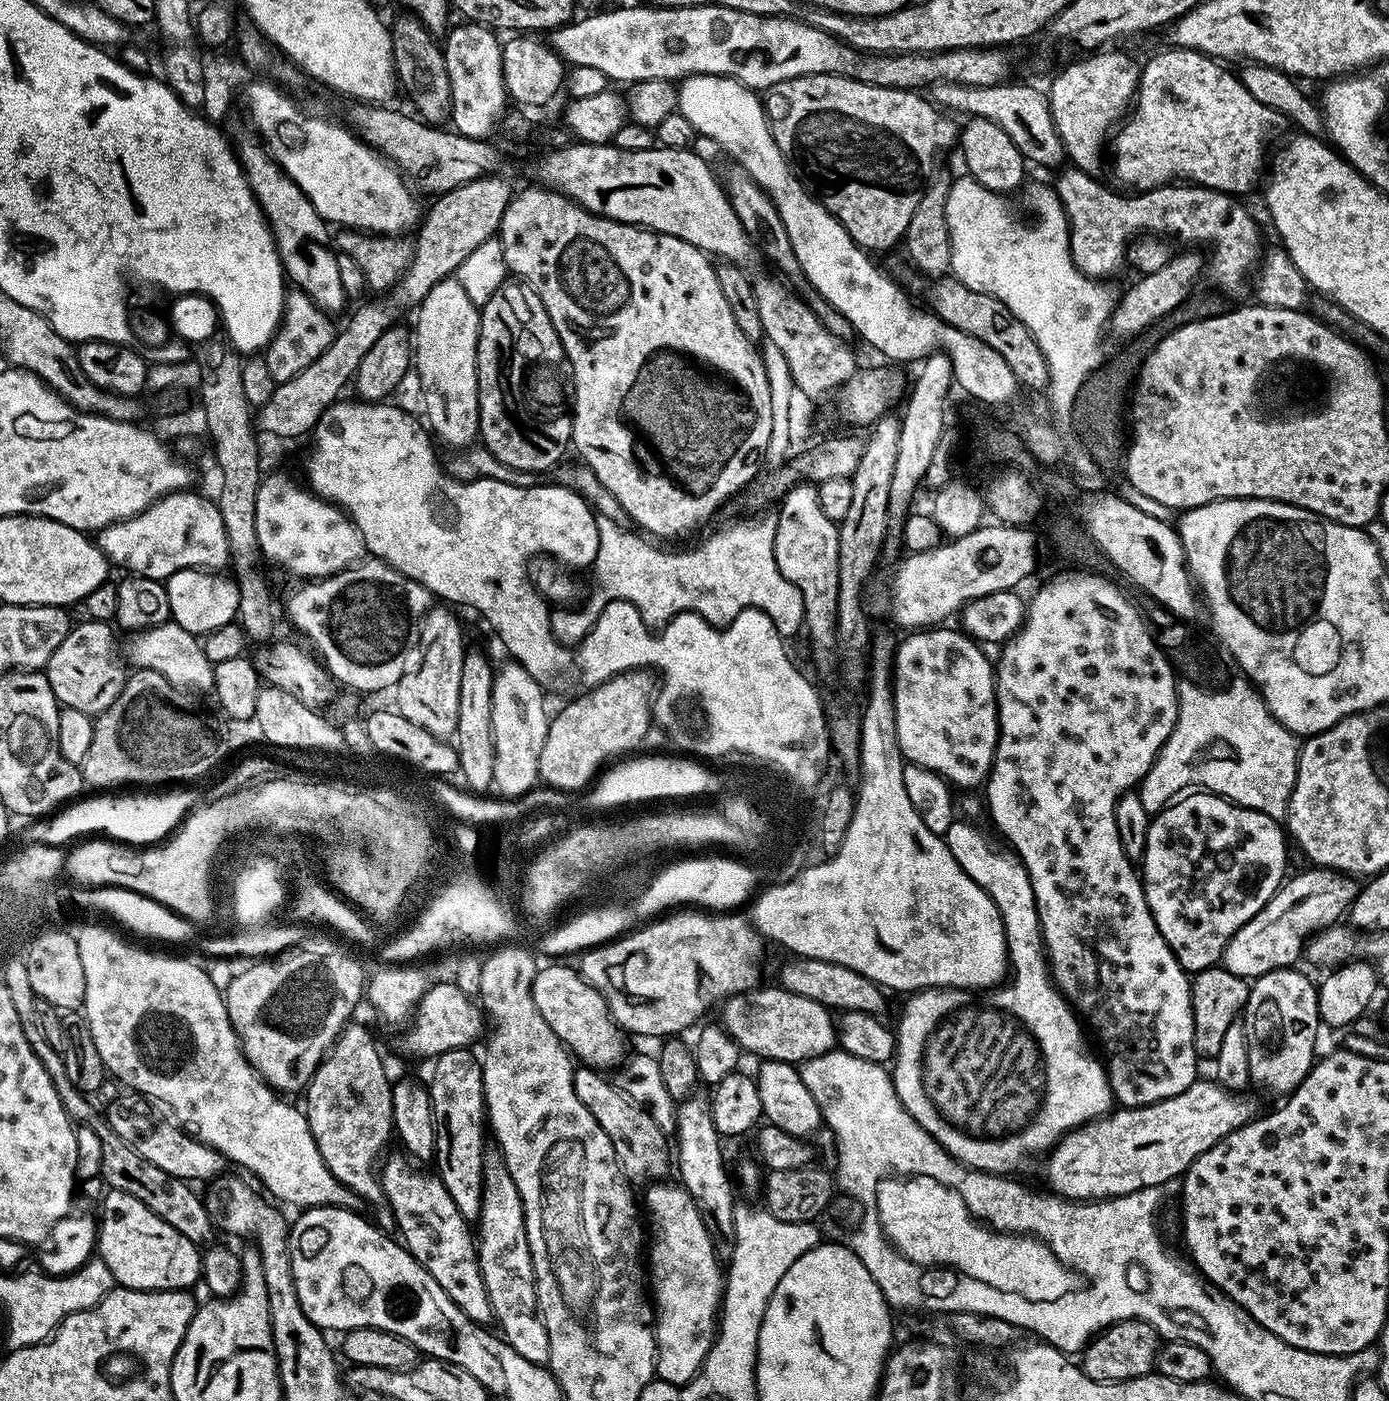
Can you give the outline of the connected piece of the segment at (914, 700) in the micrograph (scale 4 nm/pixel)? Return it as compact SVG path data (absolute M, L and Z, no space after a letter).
M933 626L927 630L916 630L897 643L896 659L892 661L896 741L907 763L936 772L956 788L976 790L979 784L981 787L987 781L988 773L992 771L996 743L1000 740L994 664L991 659L988 661L984 653L987 651L971 636L948 627Z

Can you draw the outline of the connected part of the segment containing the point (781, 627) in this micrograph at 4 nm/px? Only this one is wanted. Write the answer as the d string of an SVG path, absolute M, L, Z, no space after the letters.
M775 511L732 524L689 552L663 552L639 531L630 532L629 527L605 516L597 515L596 525L597 605L603 606L610 600L630 602L642 622L653 630L663 628L683 612L696 612L714 626L727 626L747 608L761 608L774 622L778 634L785 638L791 638L799 628L801 631L805 627L802 594L794 582L782 578L774 558Z

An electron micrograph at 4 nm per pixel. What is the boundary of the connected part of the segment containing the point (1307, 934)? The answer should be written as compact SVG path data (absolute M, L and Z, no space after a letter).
M1308 866L1297 876L1289 875L1270 902L1266 902L1266 906L1262 906L1262 910L1258 910L1258 914L1254 914L1254 918L1230 938L1222 957L1223 968L1251 982L1262 974L1293 967L1297 963L1295 960L1305 955L1309 938L1345 919L1357 891L1358 884L1353 877L1333 872L1330 868Z

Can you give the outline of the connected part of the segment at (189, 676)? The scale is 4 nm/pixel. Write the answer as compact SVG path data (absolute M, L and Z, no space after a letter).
M169 620L158 627L137 632L129 640L126 652L124 648L124 656L132 664L131 667L154 670L176 687L195 691L213 689L214 665L206 658L201 641L188 630L183 630L175 621Z

